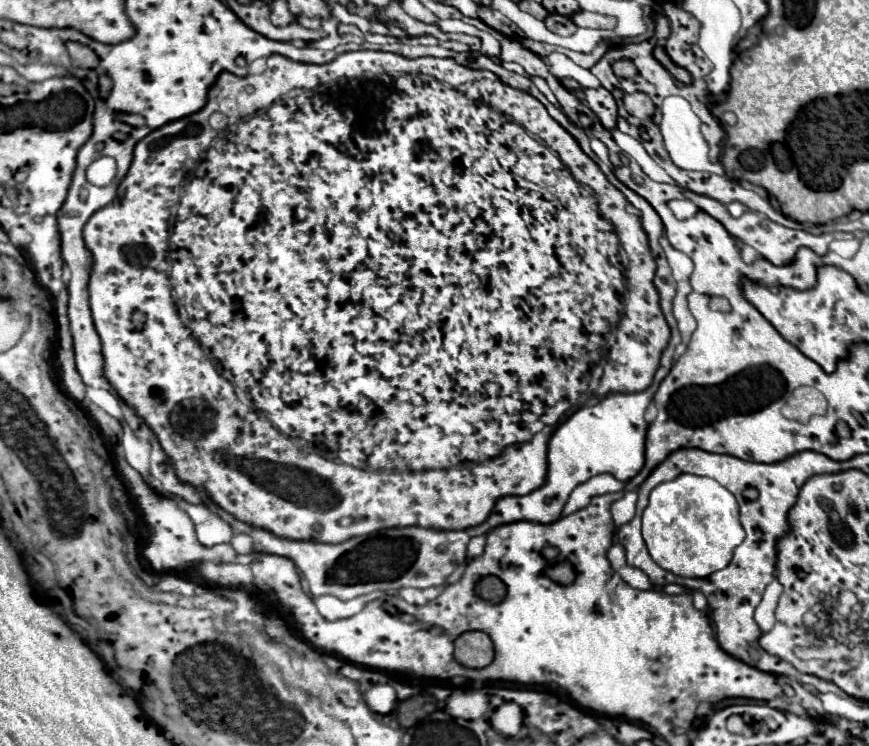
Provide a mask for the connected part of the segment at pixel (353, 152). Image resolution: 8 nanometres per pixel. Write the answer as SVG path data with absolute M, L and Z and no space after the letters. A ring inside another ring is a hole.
M350 51L350 53L338 55L332 63L326 63L326 65L294 63L294 61L290 61L290 59L282 57L282 55L270 55L268 61L266 61L266 71L260 73L260 75L236 77L236 75L226 73L226 71L220 73L216 83L212 85L212 89L208 93L208 103L200 111L188 115L186 119L172 121L172 123L152 131L150 135L146 135L142 141L138 141L138 145L134 147L134 161L132 161L126 177L120 183L118 199L112 205L106 205L106 207L98 209L88 219L88 223L84 225L84 243L86 243L86 249L92 253L92 261L94 261L90 281L88 281L88 293L90 293L90 309L92 309L94 327L98 331L100 339L102 339L104 377L108 379L112 389L120 395L120 399L128 407L132 407L134 413L154 431L154 435L158 437L164 453L172 459L178 479L182 483L202 487L218 507L222 507L224 511L234 515L238 521L244 521L244 523L248 523L252 527L268 529L276 537L284 537L284 539L320 541L320 543L342 543L342 541L348 541L350 537L370 535L374 531L388 529L388 527L412 527L412 525L416 525L416 527L442 529L442 531L468 529L468 527L484 523L486 517L490 515L494 503L500 497L528 495L534 489L538 489L540 485L544 485L546 469L548 469L548 463L546 463L548 437L554 433L558 423L566 421L572 415L572 411L578 409L578 399L586 391L588 391L588 395L594 393L590 381L594 379L592 373L594 373L594 369L598 365L602 365L602 375L596 381L596 395L644 391L652 383L652 377L654 377L654 373L658 369L658 363L660 363L660 355L662 355L662 351L664 351L664 347L668 345L668 339L670 339L670 327L668 327L668 323L666 323L666 319L662 315L662 309L660 309L660 303L658 303L660 295L658 295L653 283L656 261L654 261L654 257L650 253L648 237L646 237L646 233L644 233L644 229L640 225L640 219L626 213L626 209L624 209L626 203L628 203L626 197L604 177L600 167L580 149L576 139L548 115L548 111L544 109L544 105L538 99L534 99L532 95L528 95L524 91L518 91L518 89L512 89L512 87L504 85L490 71L474 71L474 69L468 69L464 65L458 65L454 59L436 59L436 57L406 59L402 55L384 53L384 51ZM214 111L220 111L230 119L228 127L224 131L216 133L216 131L212 131L208 127L208 117ZM348 125L352 125L352 133L346 135L344 141L340 141L340 145L332 143L330 149L328 149L328 145L326 145L326 149L320 149L320 141L324 141L324 137L336 137L336 133L340 133L340 129L348 129ZM196 183L200 185L200 191L198 191ZM234 379L238 379L236 387L240 387L240 395L235 391ZM328 479L340 479L340 493L332 487L332 483Z

